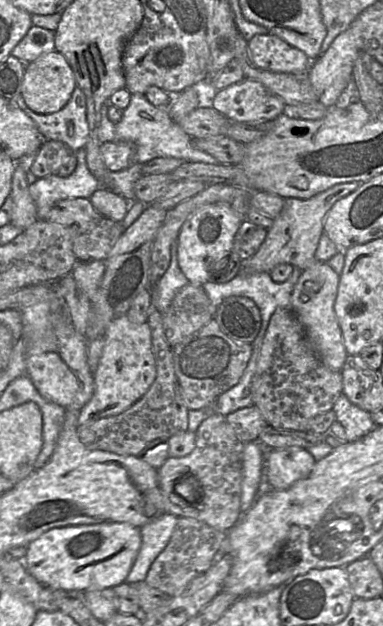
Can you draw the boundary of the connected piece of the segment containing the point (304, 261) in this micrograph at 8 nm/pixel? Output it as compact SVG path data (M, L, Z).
M361 183L336 184L310 199L284 198L283 208L267 230L267 236L258 252L247 260L242 260L242 273L270 273L279 264L291 264L306 269L315 259L315 252L324 232L325 218L332 206L341 198L355 191Z

